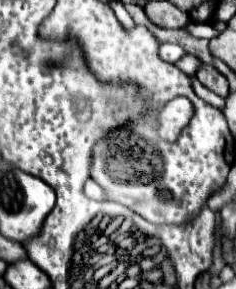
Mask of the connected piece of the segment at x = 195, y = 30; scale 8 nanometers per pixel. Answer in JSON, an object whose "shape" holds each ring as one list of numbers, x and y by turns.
{"shape":[[189,21,183,29,185,29,189,35,197,37,197,39,201,39,201,37,205,37,205,39,213,39,215,35,219,35,209,23,193,23,193,21]]}

